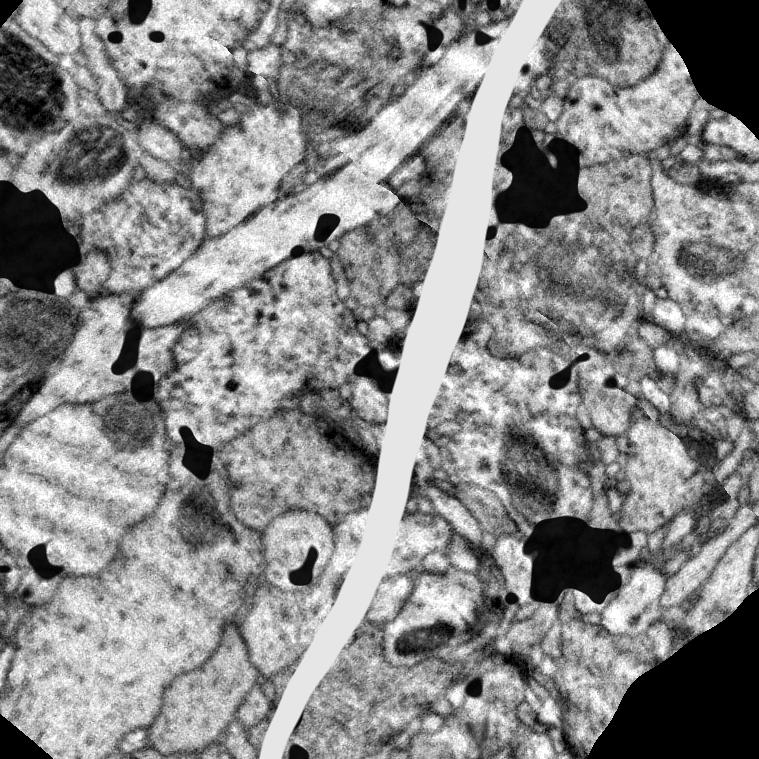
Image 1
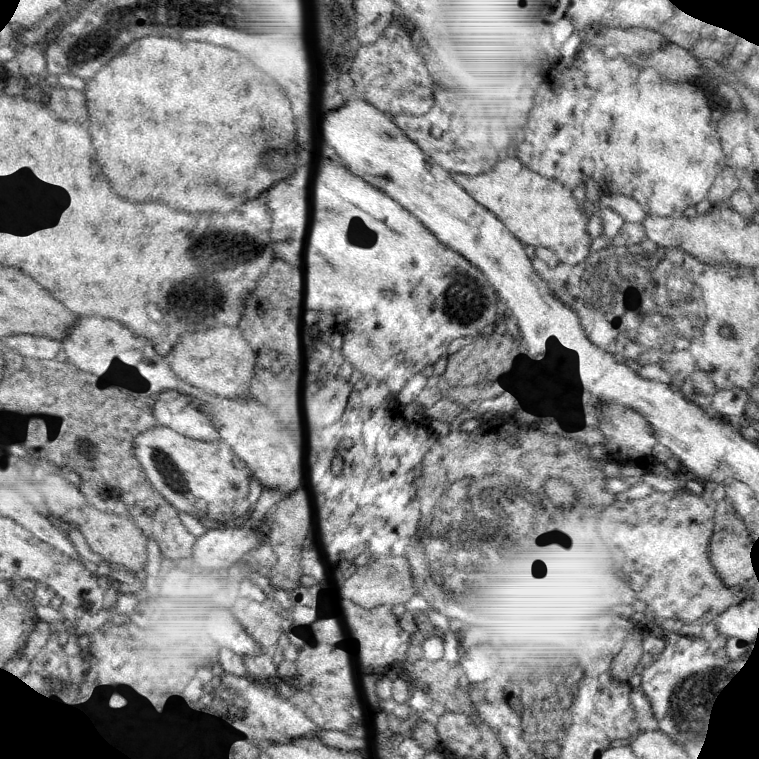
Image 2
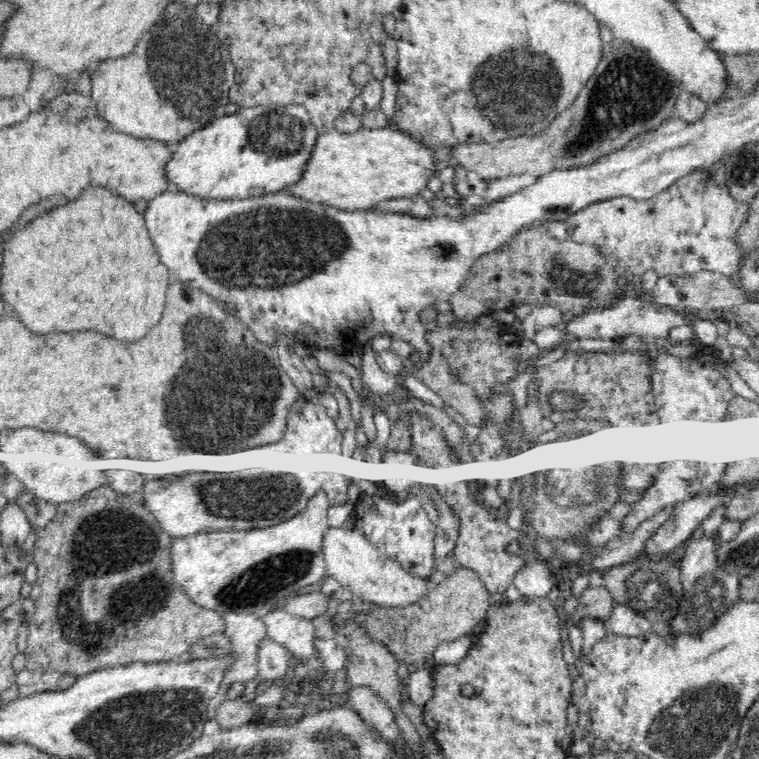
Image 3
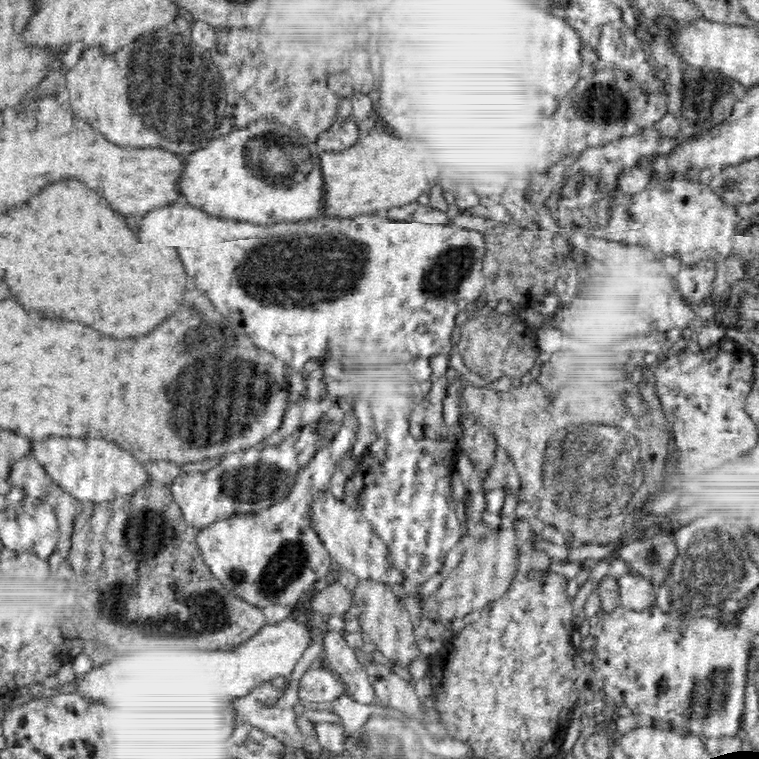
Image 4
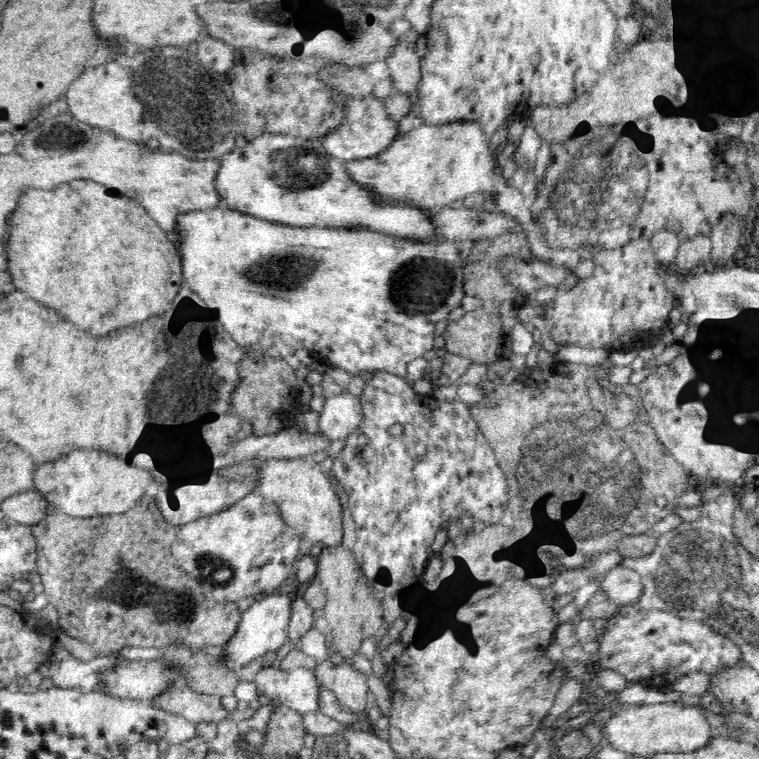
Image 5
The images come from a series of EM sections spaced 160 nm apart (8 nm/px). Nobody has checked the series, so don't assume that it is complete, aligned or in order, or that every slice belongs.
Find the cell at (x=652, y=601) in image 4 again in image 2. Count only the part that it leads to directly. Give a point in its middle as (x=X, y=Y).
(x=478, y=664)

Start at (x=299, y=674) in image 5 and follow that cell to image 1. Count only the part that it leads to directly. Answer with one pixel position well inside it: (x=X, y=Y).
(x=636, y=605)

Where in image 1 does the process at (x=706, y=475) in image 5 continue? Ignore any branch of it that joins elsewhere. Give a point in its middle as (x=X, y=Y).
(x=602, y=121)

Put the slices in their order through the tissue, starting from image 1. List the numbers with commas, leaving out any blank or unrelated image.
1, 2, 5, 4, 3

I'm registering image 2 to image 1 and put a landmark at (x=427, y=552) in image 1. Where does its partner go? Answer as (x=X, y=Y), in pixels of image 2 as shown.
(x=248, y=448)

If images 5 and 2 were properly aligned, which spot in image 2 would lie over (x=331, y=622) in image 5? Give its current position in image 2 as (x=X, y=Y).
(x=263, y=579)

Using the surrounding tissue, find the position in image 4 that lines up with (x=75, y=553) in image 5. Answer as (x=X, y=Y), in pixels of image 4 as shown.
(x=101, y=540)

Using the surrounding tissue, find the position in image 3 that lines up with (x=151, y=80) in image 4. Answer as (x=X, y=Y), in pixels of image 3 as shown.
(x=167, y=62)

